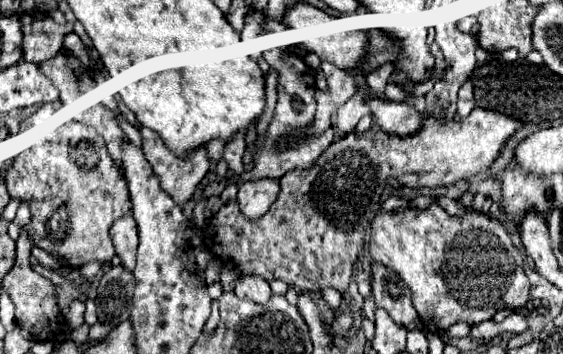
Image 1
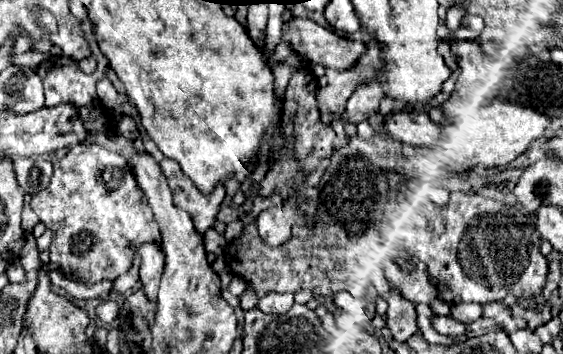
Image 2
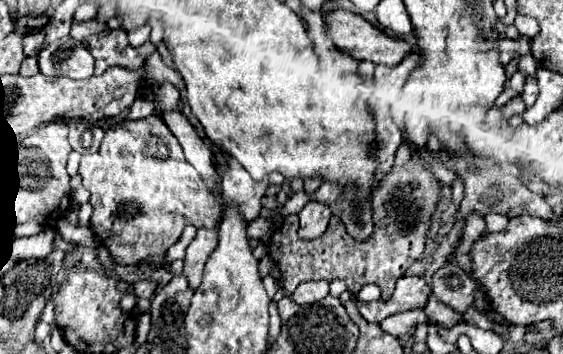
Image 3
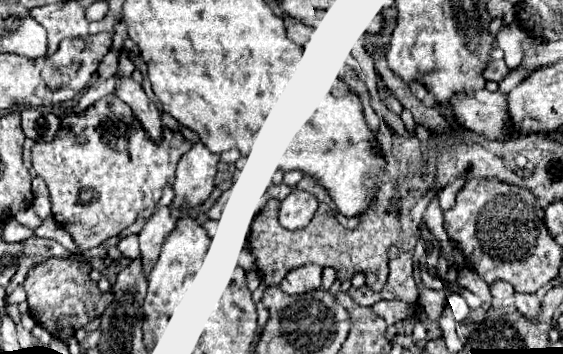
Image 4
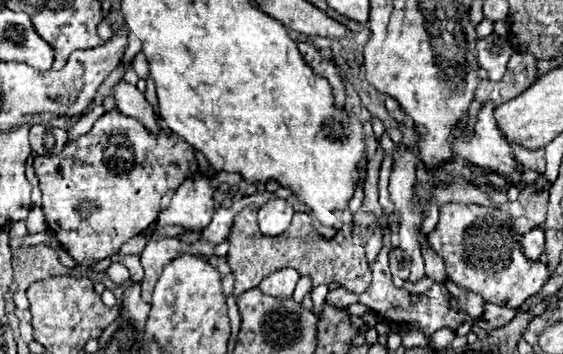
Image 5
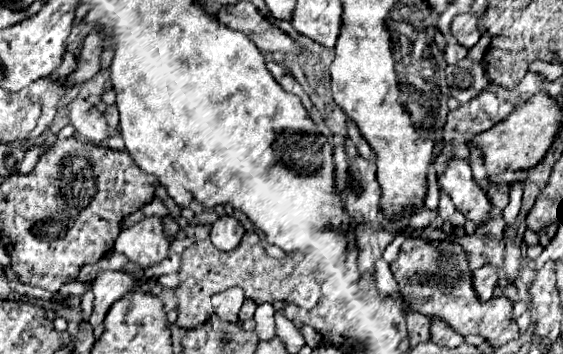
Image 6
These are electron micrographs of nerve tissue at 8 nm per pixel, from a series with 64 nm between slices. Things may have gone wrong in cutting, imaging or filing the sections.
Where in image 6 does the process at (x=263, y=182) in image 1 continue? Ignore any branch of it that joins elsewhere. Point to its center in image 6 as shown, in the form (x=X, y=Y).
(x=227, y=233)

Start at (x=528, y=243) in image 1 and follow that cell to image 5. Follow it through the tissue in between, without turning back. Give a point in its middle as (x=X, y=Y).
(x=533, y=243)

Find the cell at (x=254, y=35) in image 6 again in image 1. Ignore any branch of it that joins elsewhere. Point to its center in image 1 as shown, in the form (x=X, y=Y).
(x=343, y=48)

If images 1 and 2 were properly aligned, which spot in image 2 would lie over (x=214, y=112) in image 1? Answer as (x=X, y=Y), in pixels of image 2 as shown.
(x=220, y=123)

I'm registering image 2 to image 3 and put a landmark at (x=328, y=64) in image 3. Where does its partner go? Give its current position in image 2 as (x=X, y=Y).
(x=277, y=68)

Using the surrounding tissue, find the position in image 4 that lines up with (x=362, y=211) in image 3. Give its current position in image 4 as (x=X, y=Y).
(x=350, y=193)

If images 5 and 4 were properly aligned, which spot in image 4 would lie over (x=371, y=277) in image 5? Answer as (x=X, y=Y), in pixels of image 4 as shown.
(x=392, y=272)

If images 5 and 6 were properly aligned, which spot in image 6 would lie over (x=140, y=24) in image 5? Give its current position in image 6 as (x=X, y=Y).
(x=120, y=63)

